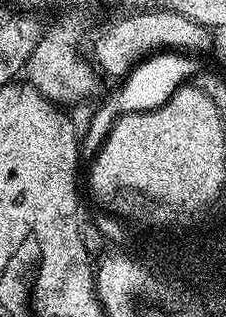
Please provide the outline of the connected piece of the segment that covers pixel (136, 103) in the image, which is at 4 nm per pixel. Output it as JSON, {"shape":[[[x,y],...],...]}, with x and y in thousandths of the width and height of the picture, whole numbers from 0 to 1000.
{"shape":[[[708,164],[668,174],[664,183],[633,186],[558,246],[522,262],[527,284],[509,284],[425,344],[412,366],[412,391],[394,391],[394,416],[363,426],[358,486],[372,502],[416,502],[434,486],[456,438],[491,413],[509,391],[509,375],[531,372],[544,360],[619,360],[646,347],[686,347],[699,334],[721,334],[783,290],[796,271],[814,268],[867,230],[858,180],[832,177],[810,164]]]}

